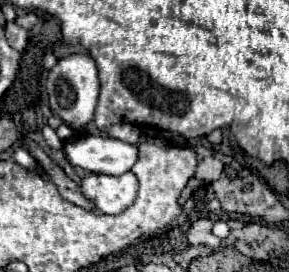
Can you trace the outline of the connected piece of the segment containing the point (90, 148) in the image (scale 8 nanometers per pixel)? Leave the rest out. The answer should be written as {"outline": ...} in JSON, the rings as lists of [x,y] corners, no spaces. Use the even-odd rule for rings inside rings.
{"outline":[[[82,134],[66,142],[64,152],[72,166],[112,176],[128,172],[138,160],[138,146],[116,138],[92,134]]]}

